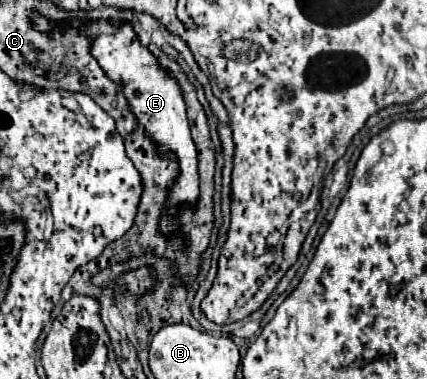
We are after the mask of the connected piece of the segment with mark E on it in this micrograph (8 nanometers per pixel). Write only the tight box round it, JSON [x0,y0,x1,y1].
[83,20,199,234]

